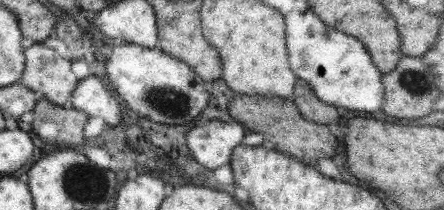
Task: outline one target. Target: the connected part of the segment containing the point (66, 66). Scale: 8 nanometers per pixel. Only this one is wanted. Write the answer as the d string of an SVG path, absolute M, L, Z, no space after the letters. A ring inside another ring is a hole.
M42 43L32 44L24 49L24 68L18 82L33 93L54 105L63 105L70 98L78 80L70 71L70 61L60 57L55 50Z

